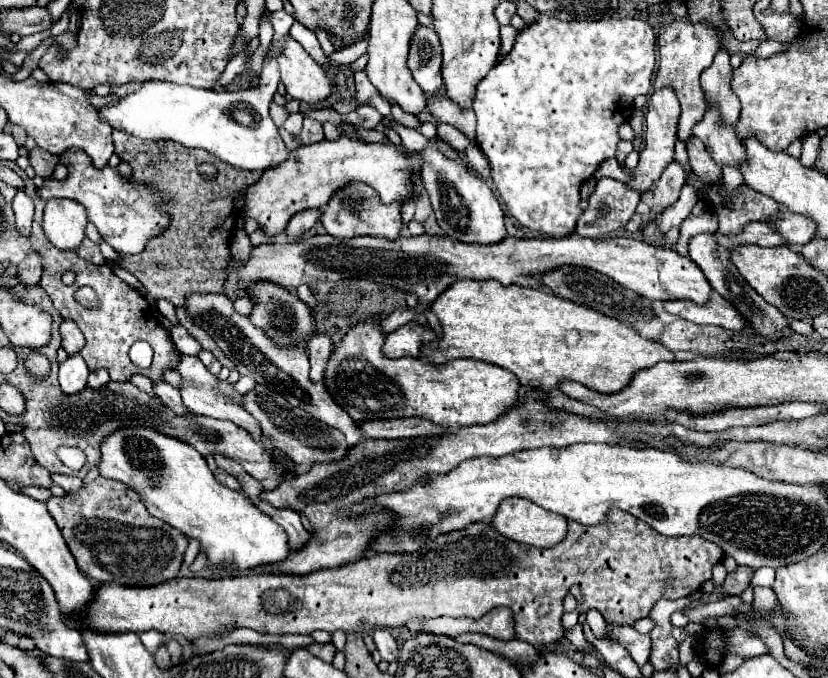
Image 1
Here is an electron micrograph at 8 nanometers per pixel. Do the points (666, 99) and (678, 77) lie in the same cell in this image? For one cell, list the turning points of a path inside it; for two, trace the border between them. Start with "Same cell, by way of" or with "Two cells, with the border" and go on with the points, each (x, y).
Two cells, with the border (655, 89), (671, 85), (674, 87), (674, 92), (681, 106), (677, 139)

